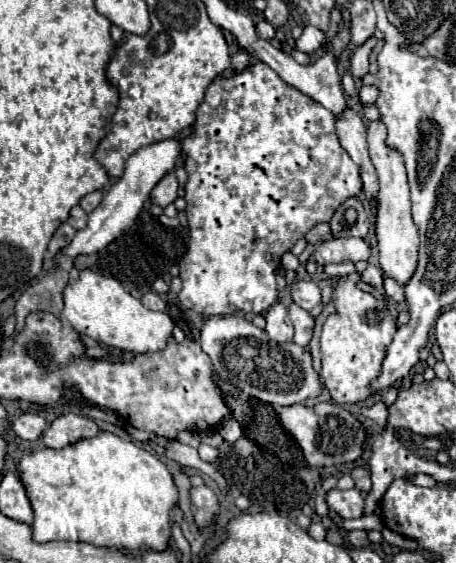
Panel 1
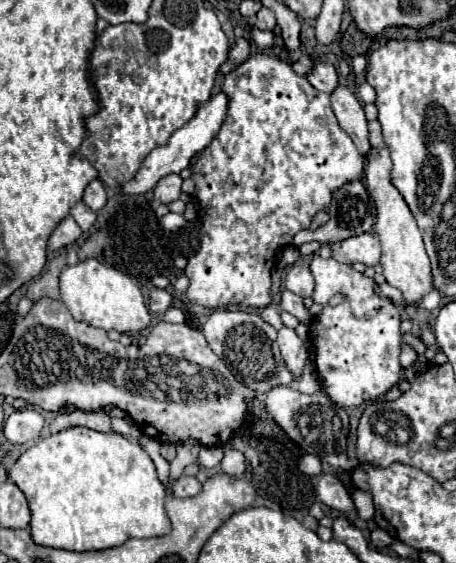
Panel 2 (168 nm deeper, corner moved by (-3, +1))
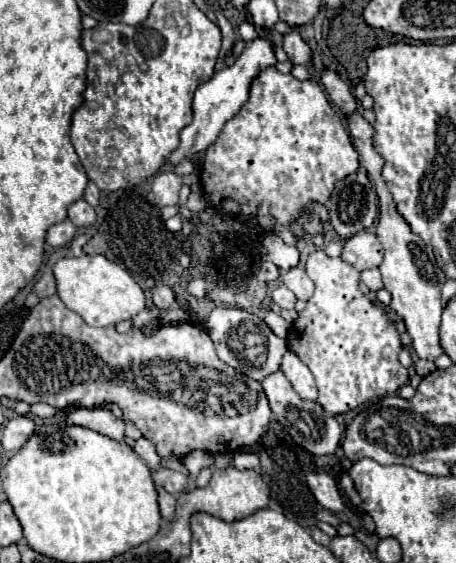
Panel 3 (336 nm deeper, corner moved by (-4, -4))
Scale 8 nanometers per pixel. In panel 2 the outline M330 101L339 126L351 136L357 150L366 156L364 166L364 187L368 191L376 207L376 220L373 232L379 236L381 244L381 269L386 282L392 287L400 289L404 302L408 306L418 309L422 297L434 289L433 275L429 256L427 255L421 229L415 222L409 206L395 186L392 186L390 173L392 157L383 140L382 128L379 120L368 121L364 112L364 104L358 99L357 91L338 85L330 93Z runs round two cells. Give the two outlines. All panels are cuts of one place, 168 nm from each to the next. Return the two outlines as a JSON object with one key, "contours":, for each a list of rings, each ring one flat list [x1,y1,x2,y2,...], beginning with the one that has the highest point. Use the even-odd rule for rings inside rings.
{"contours":[[[338,85,330,93,330,101,339,126,351,136,357,150,363,156,372,151,368,140,368,120,364,112,364,104,358,99,357,91]],[[379,120,368,121,368,140,372,151,366,155,363,180,364,187,376,207,373,232,379,236,381,244,379,269,389,285,400,289,404,302,418,309,422,297,434,289,430,259,425,249,421,229,415,222,403,196,395,186,392,186,390,178,392,157,385,146]]]}

